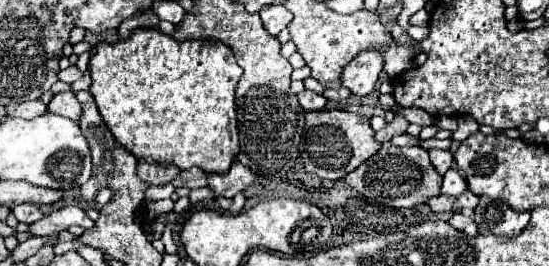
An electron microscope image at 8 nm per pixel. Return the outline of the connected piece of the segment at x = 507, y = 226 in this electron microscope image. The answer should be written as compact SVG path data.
M481 197L473 213L473 221L477 223L481 235L497 235L507 239L517 237L527 227L529 217L529 211L513 211L507 203L487 197Z

